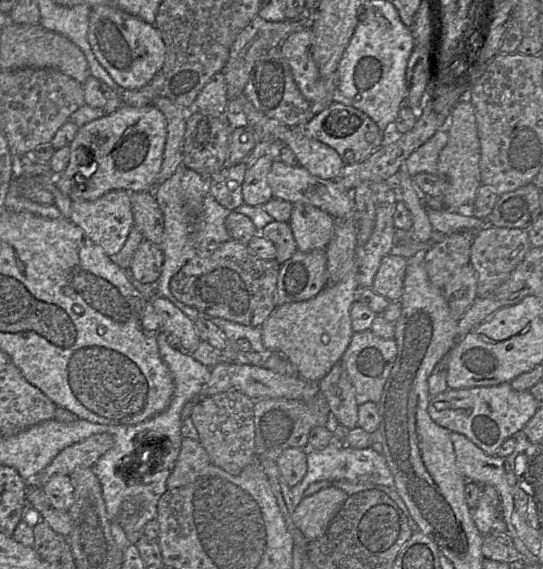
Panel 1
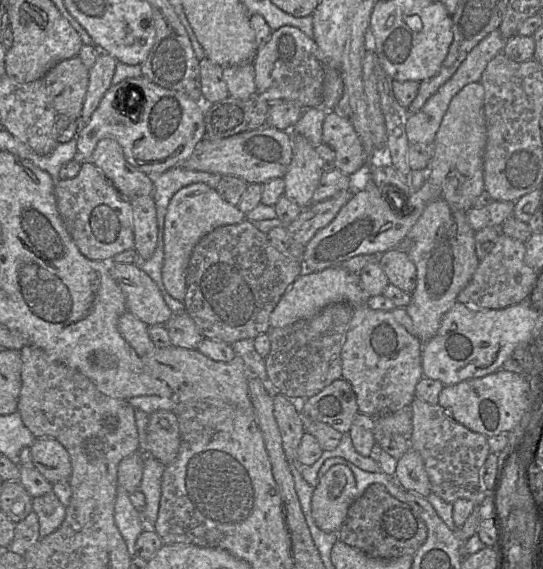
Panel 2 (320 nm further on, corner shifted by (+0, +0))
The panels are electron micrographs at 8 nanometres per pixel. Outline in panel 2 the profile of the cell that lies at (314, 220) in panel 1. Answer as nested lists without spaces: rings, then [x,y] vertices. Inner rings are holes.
[[[291,133],[292,160],[283,179],[284,195],[302,209],[312,204],[312,196],[322,174],[315,146],[303,135]]]

